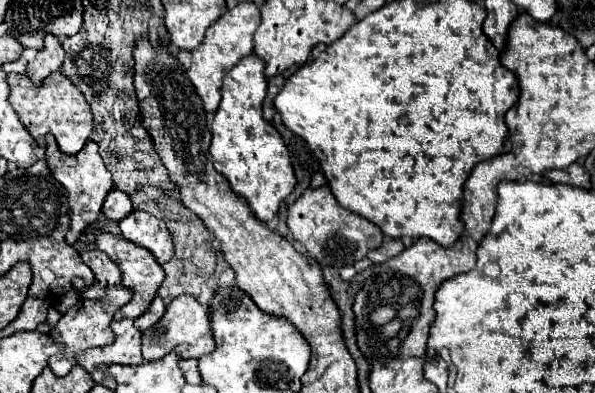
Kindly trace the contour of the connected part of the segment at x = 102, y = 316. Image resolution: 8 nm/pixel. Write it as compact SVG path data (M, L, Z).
M122 284L107 286L105 288L104 298L100 300L80 300L78 304L74 304L62 318L60 322L56 324L56 328L52 330L52 338L56 342L62 342L66 348L64 352L58 352L58 356L52 356L50 358L50 368L56 372L56 376L66 376L72 366L76 366L76 354L80 350L86 350L86 348L98 348L98 346L106 346L106 344L112 344L114 342L114 332L110 330L110 322L114 318L114 314L132 300L132 290L128 290Z

